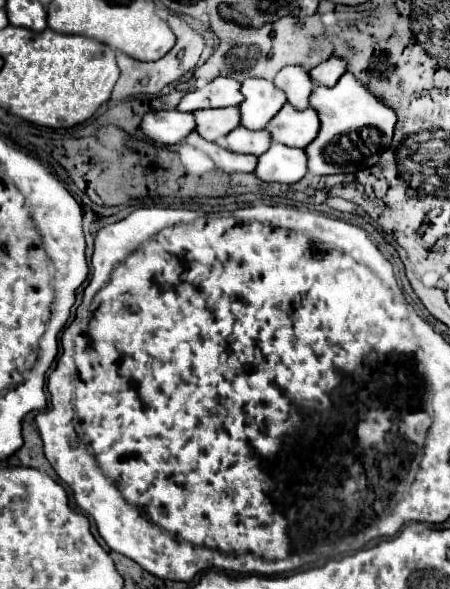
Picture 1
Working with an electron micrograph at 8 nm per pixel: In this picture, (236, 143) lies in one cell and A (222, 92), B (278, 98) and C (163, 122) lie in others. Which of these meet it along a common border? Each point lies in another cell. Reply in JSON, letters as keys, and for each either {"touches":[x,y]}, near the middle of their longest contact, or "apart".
{"A":"apart","B":{"touches":[250,128]},"C":"apart"}

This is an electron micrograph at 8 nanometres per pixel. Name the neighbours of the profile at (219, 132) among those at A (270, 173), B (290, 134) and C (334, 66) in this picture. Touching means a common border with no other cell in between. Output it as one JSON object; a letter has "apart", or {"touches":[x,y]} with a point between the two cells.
{"A":"apart","B":"apart","C":"apart"}

